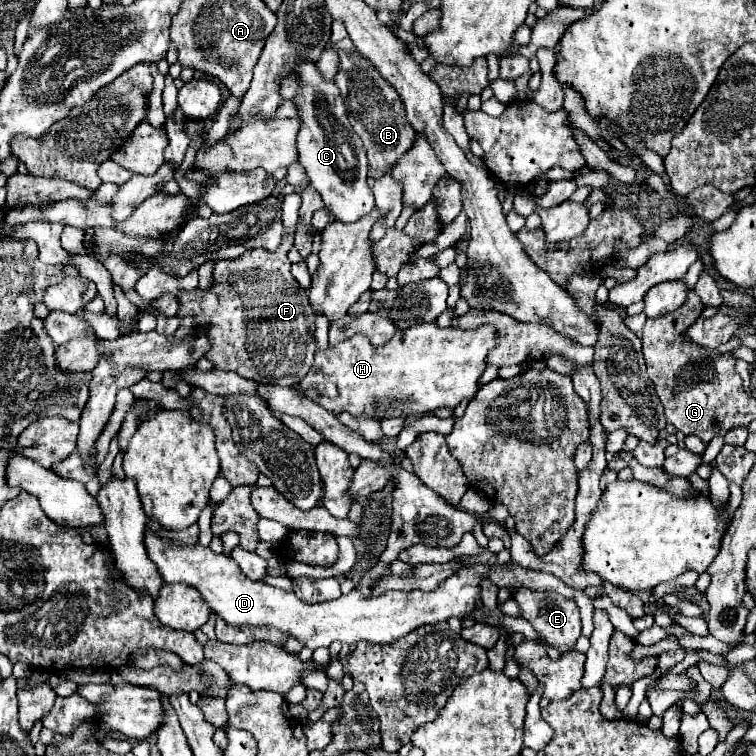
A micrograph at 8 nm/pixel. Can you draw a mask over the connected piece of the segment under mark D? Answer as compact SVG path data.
M146 533L146 549L148 557L156 563L162 579L166 583L186 583L202 593L210 609L226 621L230 627L276 627L288 637L298 639L304 647L312 651L318 647L330 647L330 643L340 641L346 645L356 645L358 641L370 643L390 643L398 637L404 637L412 629L422 625L434 625L438 621L446 621L450 617L466 617L468 613L478 609L478 601L482 595L482 581L486 579L486 565L472 565L470 569L462 569L456 575L448 577L440 587L422 593L414 589L414 593L390 591L380 597L364 597L356 589L348 595L342 595L334 601L322 603L304 603L294 593L276 589L268 583L250 581L242 577L242 571L230 557L224 553L216 555L210 547L186 547L186 545L170 545L154 533Z

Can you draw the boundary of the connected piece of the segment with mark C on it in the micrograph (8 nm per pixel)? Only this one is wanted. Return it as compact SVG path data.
M304 61L298 65L298 75L302 79L302 91L294 97L298 105L298 117L302 121L298 133L298 153L300 165L306 169L310 185L322 195L326 211L342 223L356 223L364 215L374 211L374 193L366 183L368 177L368 157L360 137L354 133L346 117L346 107L342 103L340 91L334 81L322 79L316 65Z

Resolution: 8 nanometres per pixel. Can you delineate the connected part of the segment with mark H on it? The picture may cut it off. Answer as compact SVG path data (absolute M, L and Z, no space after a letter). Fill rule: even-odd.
M436 323L412 325L410 329L396 331L396 335L384 345L372 345L358 333L336 347L326 351L316 351L314 365L302 379L308 399L320 403L332 413L348 411L350 415L366 417L412 417L422 413L432 413L438 407L454 409L462 399L472 399L478 391L478 381L488 367L488 353L498 345L498 335L492 325L480 325L478 329L458 329L458 327L438 327Z

